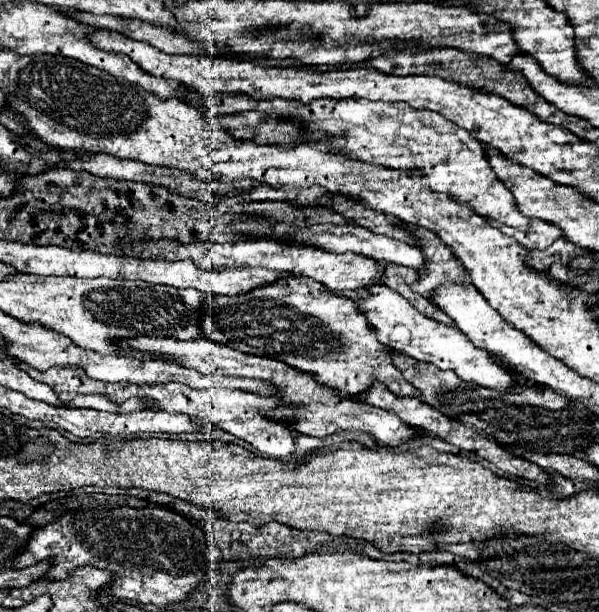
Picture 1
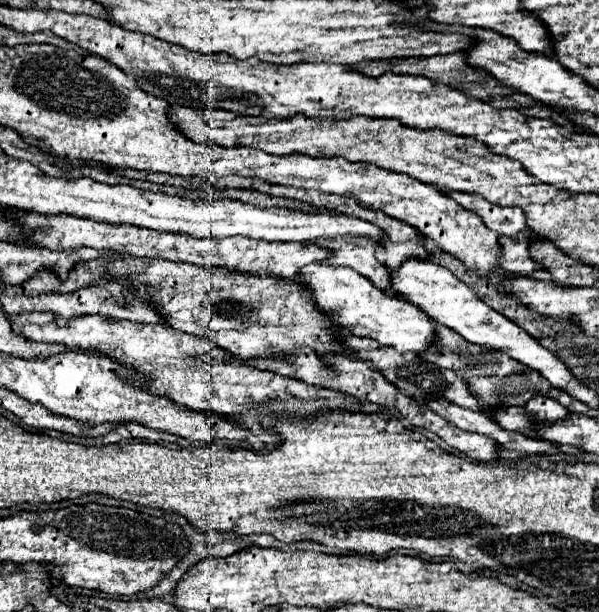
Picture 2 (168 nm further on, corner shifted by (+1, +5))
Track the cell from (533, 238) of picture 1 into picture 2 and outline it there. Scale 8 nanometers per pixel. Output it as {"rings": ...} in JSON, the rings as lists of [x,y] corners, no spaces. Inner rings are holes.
{"rings":[[[439,188],[441,192],[445,192],[447,196],[451,196],[457,204],[461,204],[465,210],[475,212],[483,224],[497,232],[497,234],[505,234],[505,236],[515,236],[519,232],[523,232],[527,228],[525,224],[525,216],[519,208],[503,208],[503,206],[495,206],[491,202],[487,202],[485,198],[479,198],[477,194],[463,194],[463,192],[453,192],[447,188]]]}

